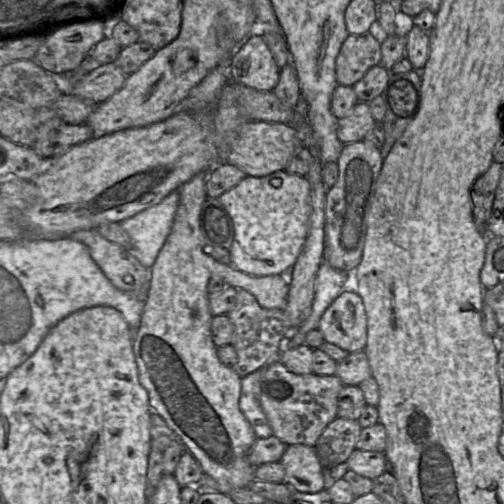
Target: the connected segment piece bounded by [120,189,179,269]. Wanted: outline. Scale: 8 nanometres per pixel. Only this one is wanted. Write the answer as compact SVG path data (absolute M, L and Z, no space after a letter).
M176 189L159 203L120 222L131 240L133 256L151 268L171 230L179 202Z

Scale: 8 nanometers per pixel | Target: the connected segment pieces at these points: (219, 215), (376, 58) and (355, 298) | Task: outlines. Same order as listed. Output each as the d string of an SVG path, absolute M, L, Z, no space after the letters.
M206 197L200 210L199 226L205 253L223 264L231 264L230 247L234 227L230 215L218 198Z
M376 31L349 34L336 58L338 85L353 86L373 66L381 63L382 38Z
M351 287L344 290L325 310L317 329L325 342L349 353L363 350L367 342L367 318L359 294Z

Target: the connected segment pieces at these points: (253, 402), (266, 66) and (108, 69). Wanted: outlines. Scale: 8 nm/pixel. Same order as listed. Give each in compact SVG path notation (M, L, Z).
M259 369L242 378L239 408L253 426L256 437L265 439L271 437L273 431L258 399L262 372L263 369Z
M259 32L250 34L228 63L228 79L259 91L273 91L281 69Z
M115 62L102 64L76 81L73 94L99 104L116 93L126 78L127 75Z

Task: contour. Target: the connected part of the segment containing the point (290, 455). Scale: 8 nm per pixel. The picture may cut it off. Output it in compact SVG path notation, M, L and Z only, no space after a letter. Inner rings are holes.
M287 445L279 462L285 469L284 482L292 489L316 493L325 489L323 465L315 446Z

